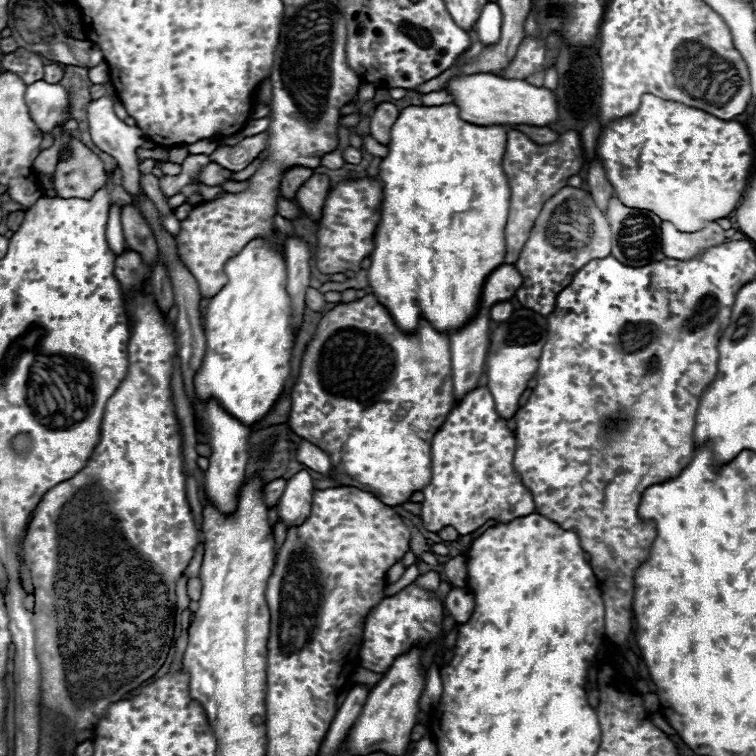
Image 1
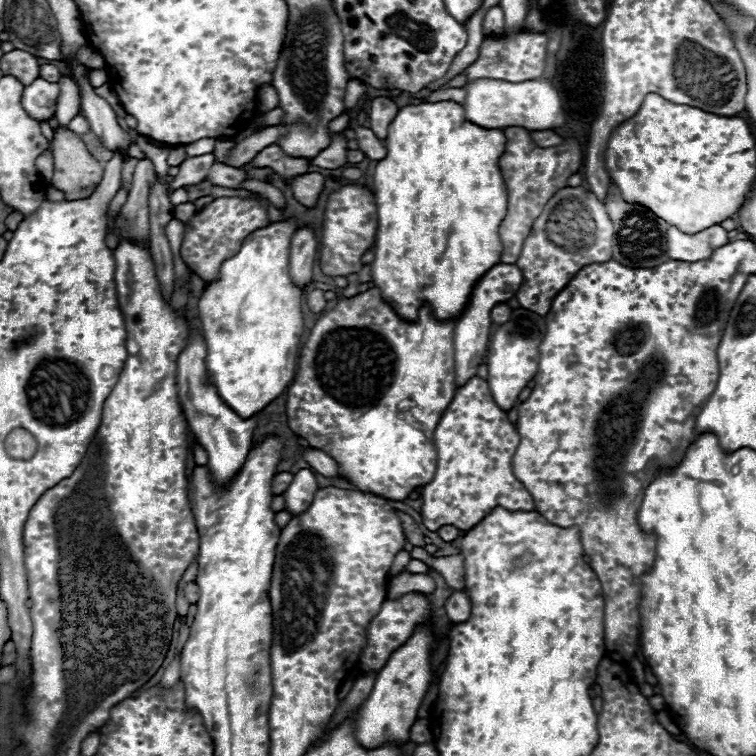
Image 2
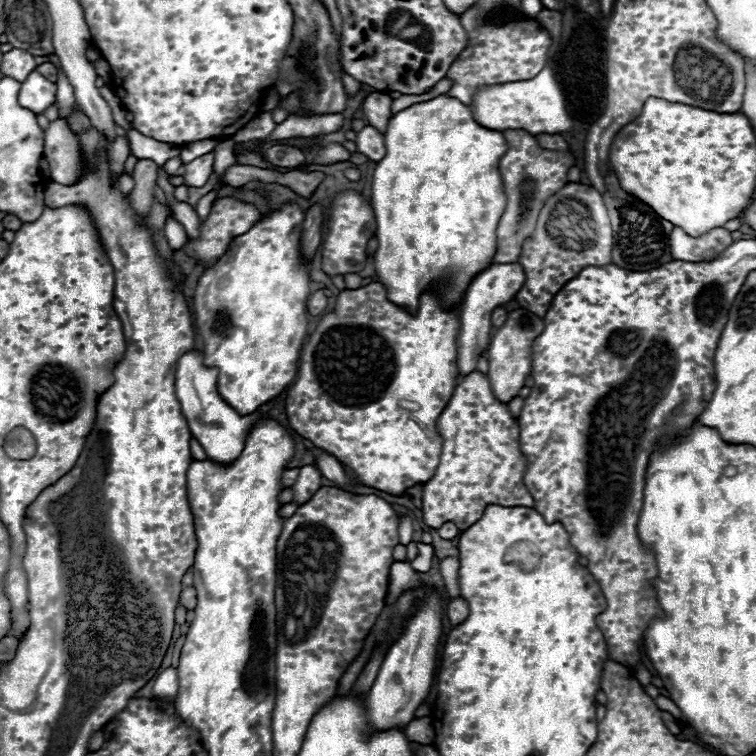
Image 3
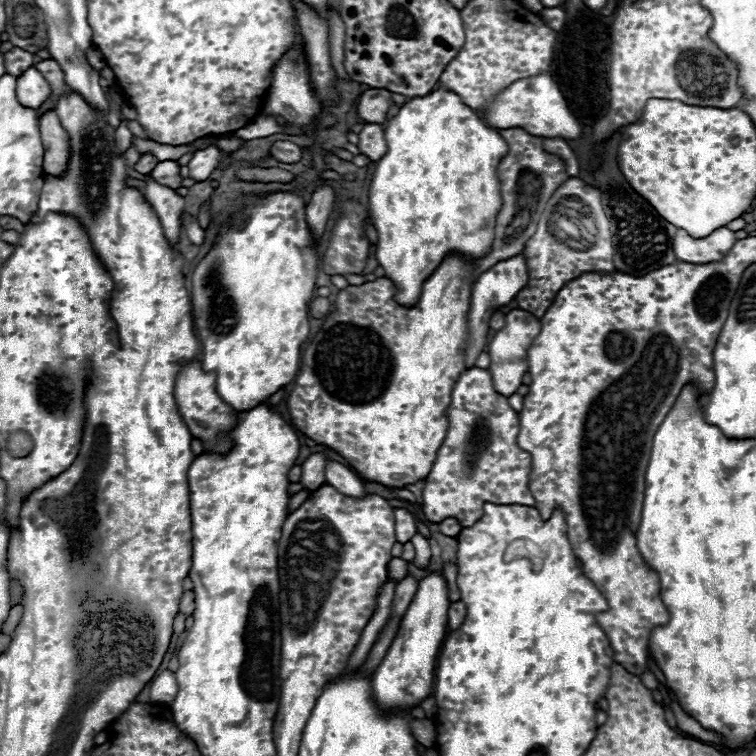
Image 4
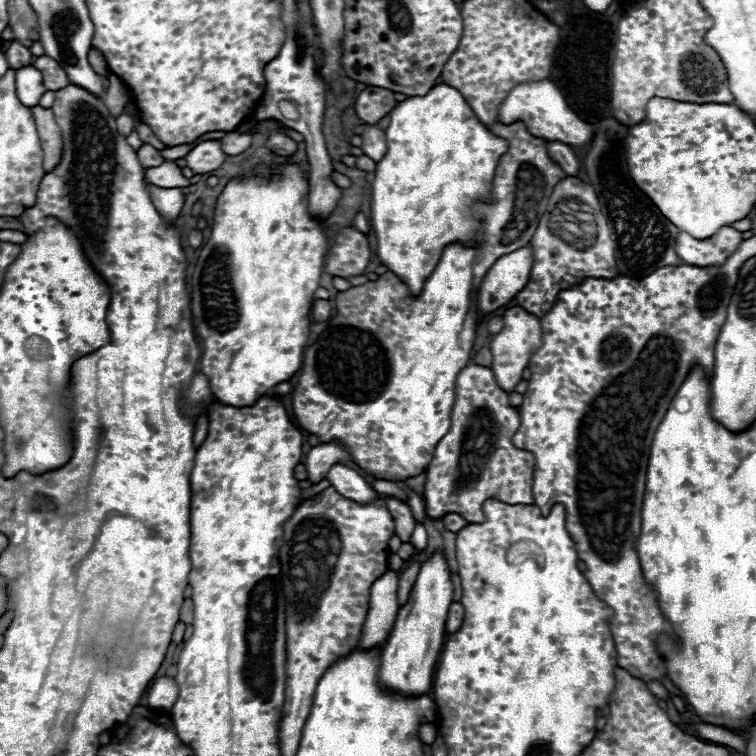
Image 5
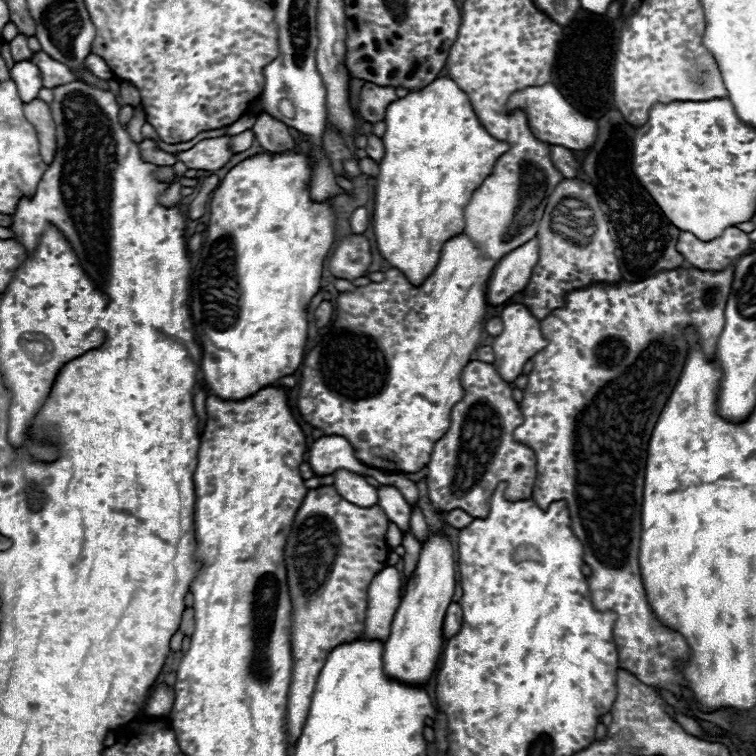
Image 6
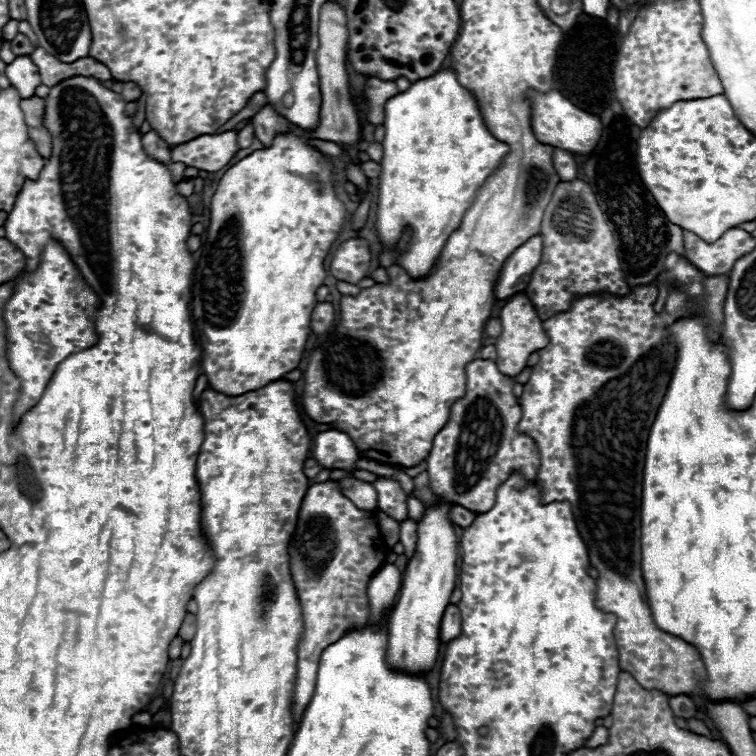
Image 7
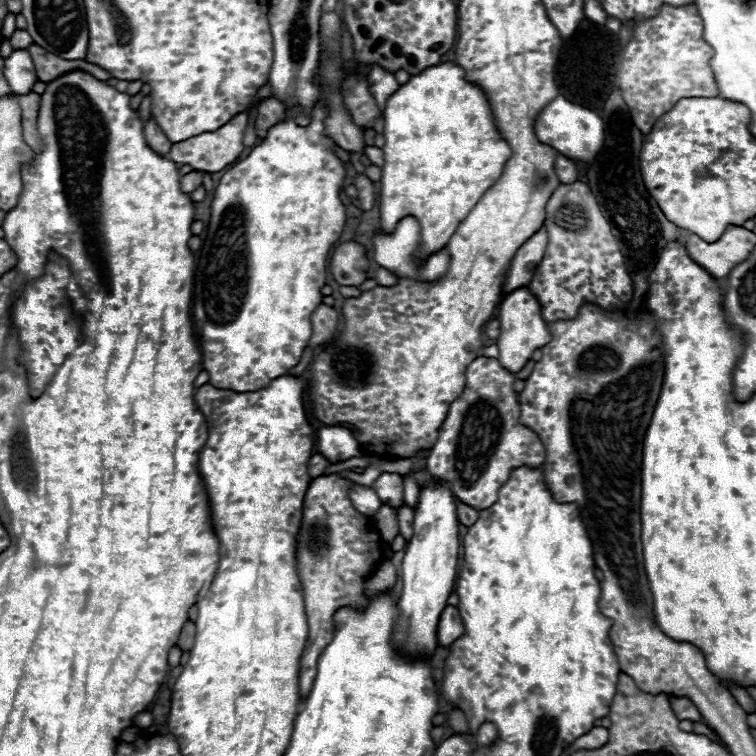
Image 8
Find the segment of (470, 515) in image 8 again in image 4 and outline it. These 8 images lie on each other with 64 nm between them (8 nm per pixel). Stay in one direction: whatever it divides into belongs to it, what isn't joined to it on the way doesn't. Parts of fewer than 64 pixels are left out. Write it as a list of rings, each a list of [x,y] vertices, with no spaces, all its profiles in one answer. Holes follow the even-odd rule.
[[[446,518],[446,520],[440,524],[440,532],[442,532],[444,536],[458,536],[460,530],[462,530],[462,526],[460,526],[458,520],[454,520],[454,518]]]

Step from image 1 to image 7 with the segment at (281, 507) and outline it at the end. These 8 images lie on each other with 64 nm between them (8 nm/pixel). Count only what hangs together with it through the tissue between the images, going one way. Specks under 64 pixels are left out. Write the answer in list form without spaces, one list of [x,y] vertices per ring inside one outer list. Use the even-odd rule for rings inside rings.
[[[326,430],[314,438],[312,458],[324,470],[336,468],[336,470],[354,472],[356,460],[358,460],[358,450],[356,450],[352,438],[348,438],[348,434],[340,434],[338,430]]]

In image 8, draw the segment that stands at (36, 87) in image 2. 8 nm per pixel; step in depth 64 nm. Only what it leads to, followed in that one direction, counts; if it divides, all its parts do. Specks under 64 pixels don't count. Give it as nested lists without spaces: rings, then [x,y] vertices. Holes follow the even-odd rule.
[[[14,50],[10,58],[4,60],[4,78],[8,80],[14,94],[28,94],[38,82],[34,62],[28,50]]]

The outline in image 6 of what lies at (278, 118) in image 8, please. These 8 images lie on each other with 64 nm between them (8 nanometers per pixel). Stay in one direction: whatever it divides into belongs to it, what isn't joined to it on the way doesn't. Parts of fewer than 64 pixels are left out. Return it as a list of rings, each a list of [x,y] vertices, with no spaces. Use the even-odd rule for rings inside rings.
[[[260,114],[256,118],[252,132],[256,134],[260,146],[268,152],[284,152],[284,150],[294,148],[294,138],[290,136],[288,126],[284,126],[284,122],[276,120],[268,114]]]

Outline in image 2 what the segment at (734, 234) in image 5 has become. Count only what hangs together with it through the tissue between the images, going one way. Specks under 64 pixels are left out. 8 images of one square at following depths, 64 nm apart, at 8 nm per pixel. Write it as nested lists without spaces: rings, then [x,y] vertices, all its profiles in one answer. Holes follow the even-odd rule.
[[[714,224],[698,234],[684,234],[676,226],[668,226],[666,230],[666,254],[672,260],[696,262],[700,258],[710,258],[716,246],[724,246],[728,242],[728,232]]]

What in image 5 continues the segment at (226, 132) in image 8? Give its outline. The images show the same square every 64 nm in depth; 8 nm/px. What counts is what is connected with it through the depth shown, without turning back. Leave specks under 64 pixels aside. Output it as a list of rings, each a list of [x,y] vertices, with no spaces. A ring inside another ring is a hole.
[[[208,140],[198,144],[190,154],[184,156],[188,162],[188,168],[194,174],[208,174],[216,168],[220,168],[220,164],[226,160],[226,154],[220,148],[218,140]]]

